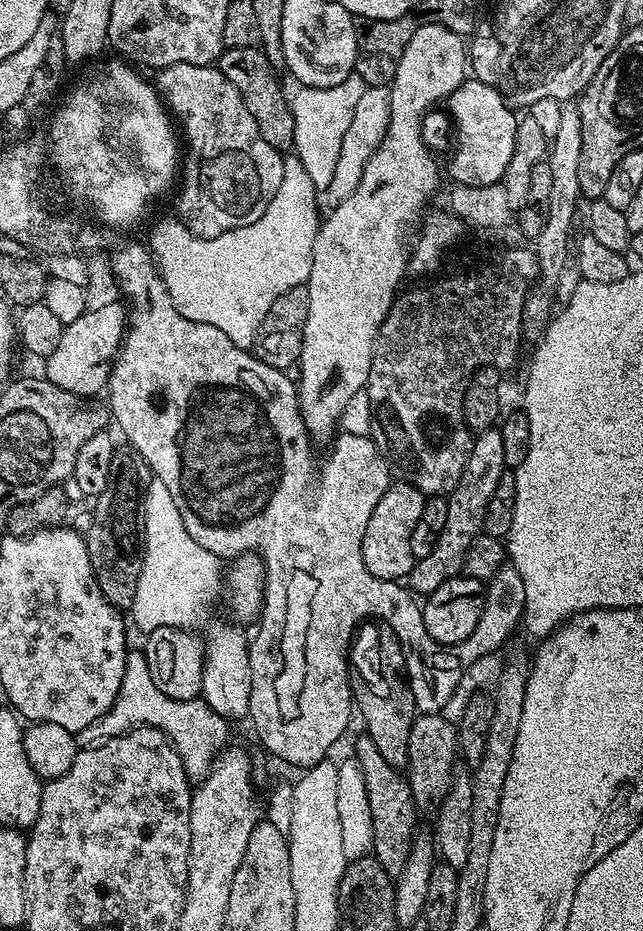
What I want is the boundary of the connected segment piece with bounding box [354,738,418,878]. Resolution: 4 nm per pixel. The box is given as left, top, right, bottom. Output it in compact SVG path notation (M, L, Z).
M361 738L356 744L354 753L356 765L362 770L366 778L366 798L370 798L370 818L374 821L374 842L371 855L386 870L386 874L395 878L402 874L402 868L406 866L406 858L410 858L412 841L416 839L418 825L416 816L418 809L412 791L408 785L405 773L399 768L390 766L386 758L382 758L378 746L367 738Z

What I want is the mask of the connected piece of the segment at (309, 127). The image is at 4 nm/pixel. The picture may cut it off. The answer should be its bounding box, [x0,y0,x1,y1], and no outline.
[290,75,366,190]

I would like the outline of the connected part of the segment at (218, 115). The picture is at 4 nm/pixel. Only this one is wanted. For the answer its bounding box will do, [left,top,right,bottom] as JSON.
[154,64,284,240]

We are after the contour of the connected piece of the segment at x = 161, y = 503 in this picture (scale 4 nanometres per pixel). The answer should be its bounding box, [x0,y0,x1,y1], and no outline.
[130,482,222,634]

